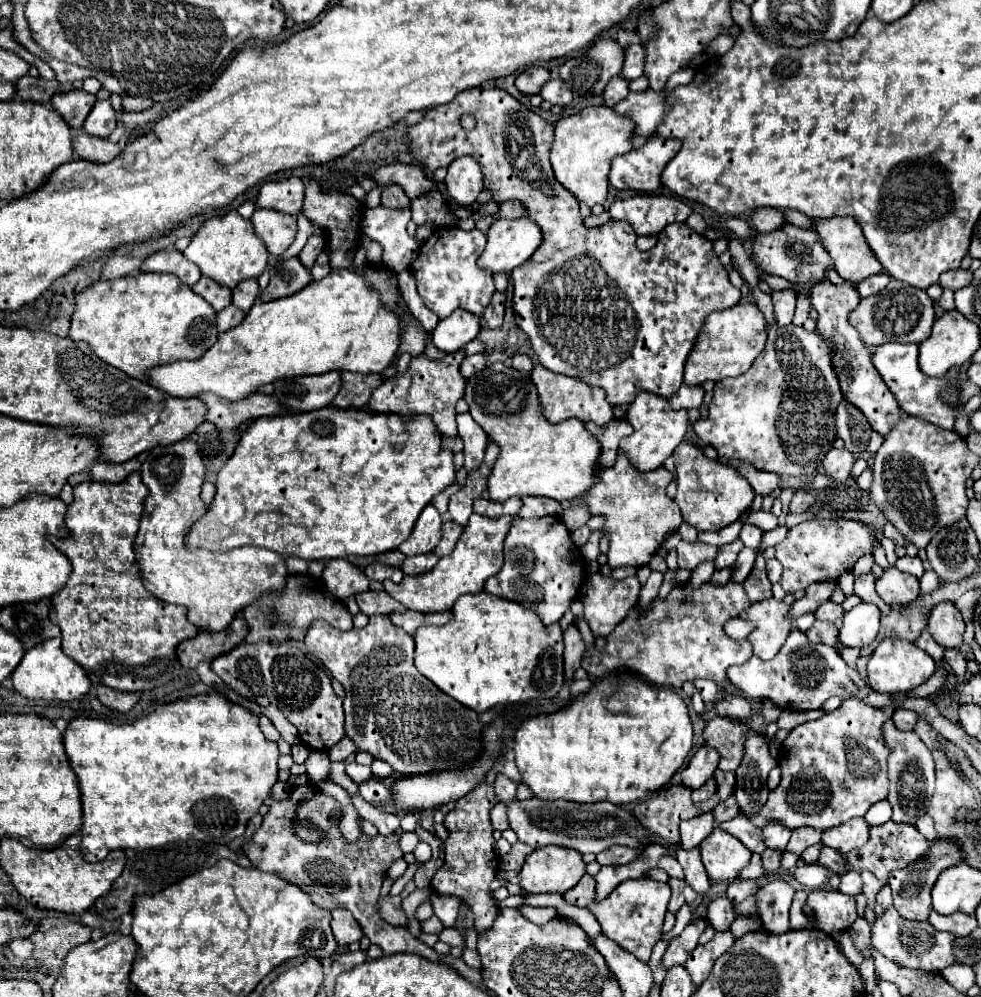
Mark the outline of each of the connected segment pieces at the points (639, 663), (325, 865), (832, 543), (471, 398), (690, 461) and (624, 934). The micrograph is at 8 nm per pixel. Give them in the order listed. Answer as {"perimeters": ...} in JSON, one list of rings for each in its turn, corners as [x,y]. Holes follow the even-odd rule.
{"perimeters":[[[[730,581],[720,587],[716,587],[712,583],[704,583],[698,589],[688,583],[678,585],[670,591],[670,595],[666,599],[656,597],[646,611],[640,611],[636,607],[630,609],[628,615],[624,617],[624,621],[606,637],[604,649],[596,649],[596,647],[586,649],[582,667],[588,675],[594,675],[594,677],[602,677],[602,675],[608,675],[610,671],[618,671],[618,669],[624,669],[624,671],[632,669],[634,673],[642,675],[650,683],[666,683],[668,687],[674,687],[674,689],[680,689],[686,681],[696,681],[700,677],[706,677],[718,685],[724,685],[728,667],[742,665],[752,657],[752,645],[746,639],[734,641],[722,629],[730,617],[740,615],[740,611],[744,611],[748,605],[752,605],[752,601],[746,597],[742,583]]],[[[308,783],[298,785],[292,789],[288,799],[270,805],[270,811],[264,815],[260,829],[254,833],[252,841],[242,845],[242,851],[246,853],[246,857],[252,861],[256,869],[274,873],[284,881],[298,885],[306,895],[310,895],[312,903],[316,903],[318,907],[328,911],[338,907],[348,909],[354,915],[354,919],[360,923],[364,935],[372,943],[380,945],[384,955],[408,951],[438,961],[440,957],[432,947],[416,939],[406,927],[404,929],[392,927],[390,923],[380,919],[380,913],[376,911],[376,899],[380,895],[382,881],[386,879],[390,865],[404,855],[398,843],[398,835],[392,833],[392,835],[368,837],[362,833],[356,843],[350,843],[340,833],[340,817],[332,819],[334,813],[340,817],[344,815],[344,807],[336,799],[316,791]],[[292,819],[308,819],[316,823],[326,833],[326,839],[320,843],[300,841],[290,825]]],[[[814,519],[792,527],[782,543],[776,545],[776,559],[782,563],[784,573],[780,585],[786,593],[794,593],[798,589],[806,589],[812,583],[820,583],[824,579],[836,581],[844,571],[852,569],[856,559],[864,553],[870,553],[876,545],[874,527],[864,525],[860,521],[824,521]]],[[[494,363],[488,365],[486,369],[478,371],[472,375],[466,383],[466,403],[470,405],[470,415],[472,419],[488,433],[488,439],[498,443],[500,447],[500,459],[496,459],[494,469],[488,477],[488,493],[492,501],[506,501],[508,497],[524,497],[524,495],[540,495],[540,497],[550,497],[556,501],[572,501],[592,483],[596,483],[596,473],[598,473],[598,455],[600,455],[600,443],[598,439],[586,431],[584,423],[578,419],[568,419],[564,423],[552,425],[544,415],[540,407],[540,399],[536,393],[534,383],[530,381],[528,373],[516,371],[512,367],[506,367],[504,363]]],[[[680,443],[674,451],[676,459],[676,505],[682,511],[682,517],[686,523],[696,527],[696,531],[718,531],[734,521],[740,519],[740,515],[750,509],[754,491],[748,485],[748,481],[728,465],[720,465],[718,461],[708,459],[700,447],[692,443]]],[[[642,877],[642,879],[630,879],[620,883],[604,901],[590,903],[588,909],[594,913],[594,917],[602,925],[602,931],[608,939],[620,943],[620,947],[624,947],[626,951],[632,951],[636,959],[646,963],[650,959],[654,943],[662,935],[662,923],[664,923],[668,899],[670,899],[668,883]]]]}

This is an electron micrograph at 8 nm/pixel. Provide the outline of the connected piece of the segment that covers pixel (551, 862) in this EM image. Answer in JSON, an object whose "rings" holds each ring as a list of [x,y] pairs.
{"rings":[[[540,847],[530,853],[520,871],[520,887],[526,893],[566,893],[586,873],[586,863],[576,849],[566,847]]]}

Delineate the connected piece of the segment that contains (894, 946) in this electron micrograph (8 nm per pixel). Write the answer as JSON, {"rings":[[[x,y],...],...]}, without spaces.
{"rings":[[[894,907],[886,909],[882,917],[878,917],[872,925],[872,945],[888,959],[892,959],[900,967],[908,969],[924,969],[924,971],[942,971],[956,963],[952,957],[952,943],[956,937],[952,933],[940,933],[928,921],[908,921],[898,915]]]}

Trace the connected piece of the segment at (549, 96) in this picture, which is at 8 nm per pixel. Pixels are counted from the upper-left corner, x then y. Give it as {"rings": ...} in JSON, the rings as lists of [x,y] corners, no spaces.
{"rings":[[[550,79],[540,95],[544,97],[544,101],[552,103],[552,105],[568,105],[572,101],[572,91],[568,89],[568,85],[562,79]]]}

